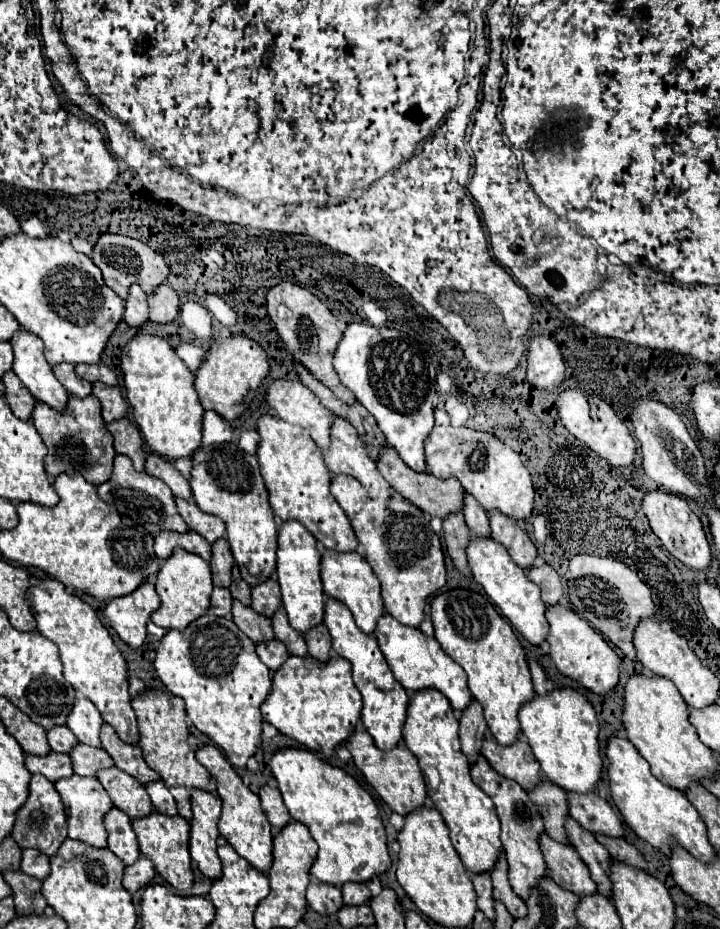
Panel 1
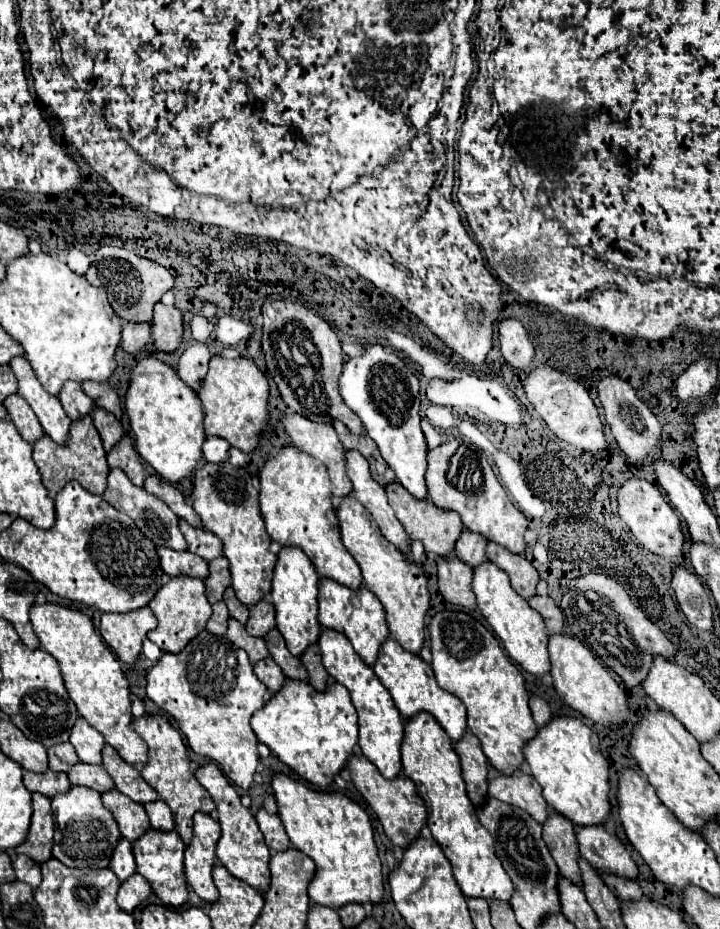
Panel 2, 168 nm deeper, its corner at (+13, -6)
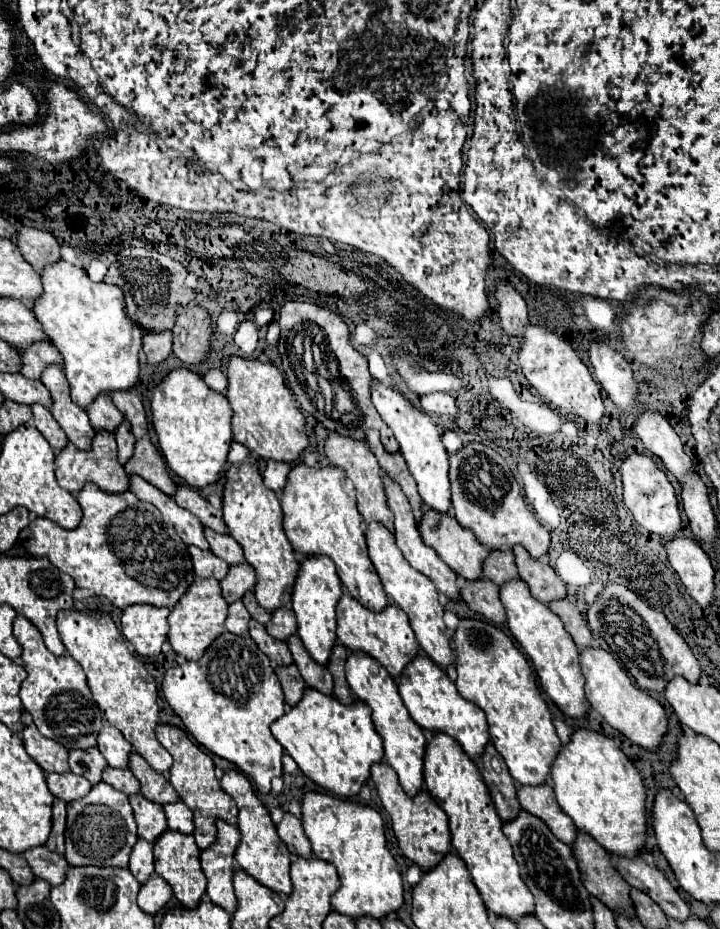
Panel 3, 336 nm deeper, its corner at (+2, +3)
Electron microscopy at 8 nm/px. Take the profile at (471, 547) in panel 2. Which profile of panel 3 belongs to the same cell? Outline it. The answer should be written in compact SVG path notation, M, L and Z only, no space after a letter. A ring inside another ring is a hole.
M492 552L484 562L484 578L492 580L496 586L502 586L510 580L520 580L514 554L506 552Z

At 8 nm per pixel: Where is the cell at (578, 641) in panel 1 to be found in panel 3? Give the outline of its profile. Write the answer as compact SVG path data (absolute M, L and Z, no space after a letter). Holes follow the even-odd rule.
M582 650L582 672L586 676L586 698L592 708L618 732L630 738L634 744L648 752L656 752L664 744L664 734L668 732L668 720L662 704L652 698L648 692L634 686L632 678L622 670L622 666L614 660L614 656L606 650Z

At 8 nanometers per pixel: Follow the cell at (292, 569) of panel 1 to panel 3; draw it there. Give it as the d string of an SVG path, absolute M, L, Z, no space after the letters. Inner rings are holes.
M326 556L306 558L300 564L300 574L292 592L292 608L298 618L298 636L304 642L308 654L320 664L326 666L332 648L336 646L336 604L342 596L342 582L336 574L334 562Z

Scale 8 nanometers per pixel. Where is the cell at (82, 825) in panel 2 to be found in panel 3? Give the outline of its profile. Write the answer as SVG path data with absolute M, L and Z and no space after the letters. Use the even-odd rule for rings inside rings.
M100 782L86 798L68 804L66 824L66 860L72 866L116 866L126 868L130 852L138 842L136 824L128 796Z

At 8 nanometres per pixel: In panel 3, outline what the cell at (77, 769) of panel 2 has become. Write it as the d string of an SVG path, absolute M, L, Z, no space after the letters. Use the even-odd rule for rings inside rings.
M108 768L106 774L102 774L102 780L110 784L112 788L124 792L126 796L138 794L140 792L140 782L134 778L130 770L118 770L118 768Z

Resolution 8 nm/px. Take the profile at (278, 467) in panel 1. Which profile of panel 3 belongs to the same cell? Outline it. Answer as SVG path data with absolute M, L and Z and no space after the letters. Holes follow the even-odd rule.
M298 464L288 474L288 484L282 492L284 532L288 542L302 556L328 556L336 564L336 572L354 600L372 612L382 612L388 606L388 596L382 588L380 576L368 556L362 514L356 506L356 490L350 478L334 466L310 468Z

